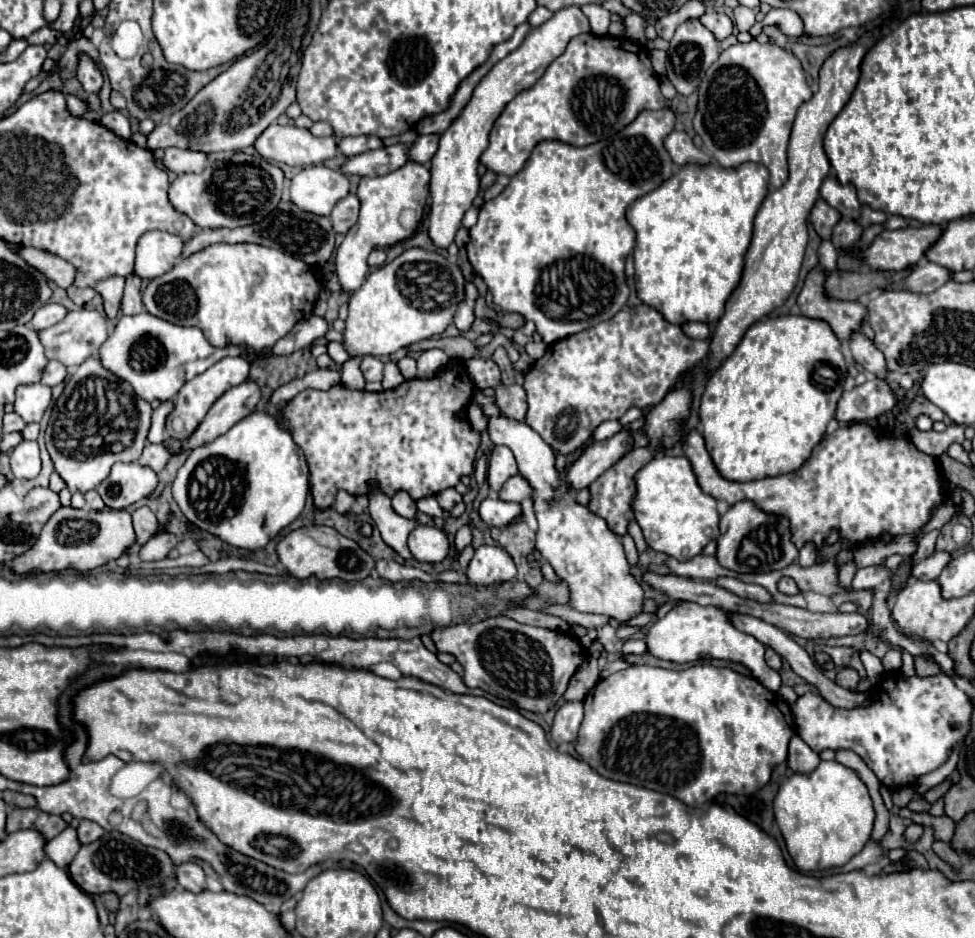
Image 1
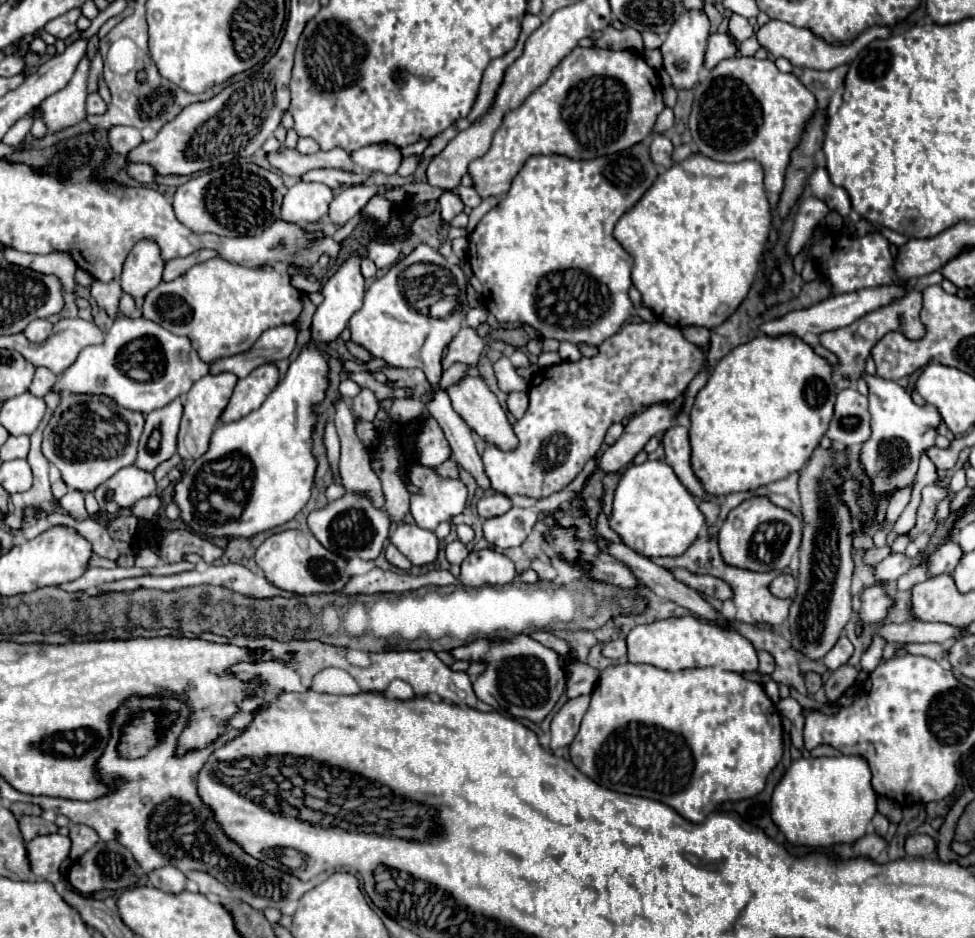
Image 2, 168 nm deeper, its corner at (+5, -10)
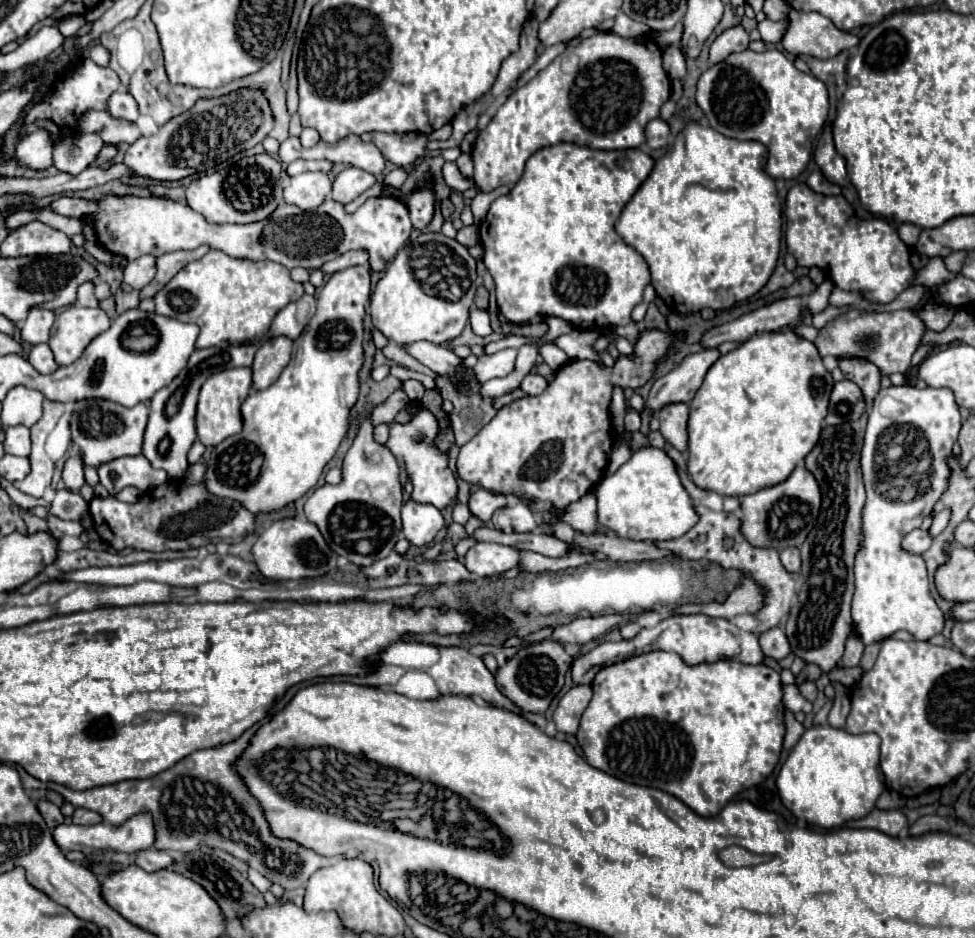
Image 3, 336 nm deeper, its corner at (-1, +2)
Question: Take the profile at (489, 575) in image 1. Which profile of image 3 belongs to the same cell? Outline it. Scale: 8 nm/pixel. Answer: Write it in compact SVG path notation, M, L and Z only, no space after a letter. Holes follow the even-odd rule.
M476 542L466 554L464 566L470 574L476 576L496 576L504 574L506 570L518 566L520 556L518 550L504 544L492 544L492 542Z

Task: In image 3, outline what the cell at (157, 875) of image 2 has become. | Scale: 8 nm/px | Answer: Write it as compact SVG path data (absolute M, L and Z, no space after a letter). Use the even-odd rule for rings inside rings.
M148 848L148 850L138 852L136 864L140 868L144 868L146 872L158 872L162 868L170 868L170 864L174 864L174 858L168 852L162 852L162 850L156 850L156 848Z

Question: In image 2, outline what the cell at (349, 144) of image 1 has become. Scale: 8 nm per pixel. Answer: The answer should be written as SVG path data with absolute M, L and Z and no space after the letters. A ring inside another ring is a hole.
M374 144L364 146L352 154L352 160L358 168L368 172L382 172L382 174L396 174L402 164L402 152L394 144Z

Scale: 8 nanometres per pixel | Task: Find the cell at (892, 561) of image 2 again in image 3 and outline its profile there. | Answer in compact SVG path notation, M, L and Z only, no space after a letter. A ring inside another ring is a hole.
M912 530L910 534L904 536L902 540L902 548L906 548L906 552L910 554L924 554L932 544L932 538L928 536L928 530Z

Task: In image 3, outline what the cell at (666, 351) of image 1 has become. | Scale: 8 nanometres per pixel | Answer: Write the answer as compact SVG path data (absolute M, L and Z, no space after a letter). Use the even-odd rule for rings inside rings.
M646 328L640 332L634 344L634 358L620 354L614 360L614 366L604 366L594 360L570 360L558 372L554 382L540 396L526 396L514 400L508 406L502 406L498 414L486 424L468 444L460 448L458 454L458 478L473 485L482 486L490 492L516 494L524 500L534 500L530 508L540 512L548 522L556 524L556 516L550 514L550 508L564 508L566 504L578 500L582 494L592 490L602 478L612 450L612 430L610 430L610 402L614 388L632 388L638 390L644 386L656 372L658 364L668 356L676 340L684 340L686 332L662 332L658 328Z

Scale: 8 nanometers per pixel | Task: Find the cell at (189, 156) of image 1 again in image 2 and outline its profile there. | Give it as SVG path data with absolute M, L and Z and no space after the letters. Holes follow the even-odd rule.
M128 164L126 174L130 178L134 178L136 182L140 182L140 184L150 184L154 180L154 176L156 176L152 172L152 168L148 168L148 164Z

